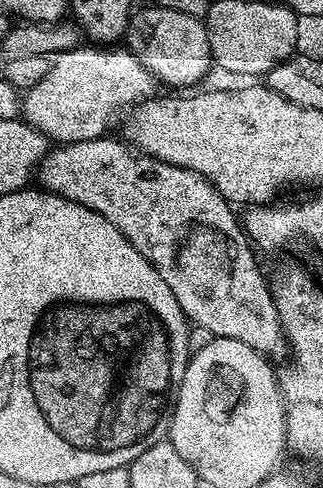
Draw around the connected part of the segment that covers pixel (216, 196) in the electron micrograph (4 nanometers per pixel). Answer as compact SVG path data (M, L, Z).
M107 136L57 145L38 167L36 178L42 181L39 182L41 189L64 196L84 208L92 208L100 212L104 220L116 224L124 237L158 269L160 276L164 276L168 288L172 288L187 319L195 327L203 326L207 335L215 338L240 340L240 344L248 344L248 348L267 360L287 357L288 339L274 303L271 283L268 278L266 282L258 267L259 255L239 215L238 218L234 215L235 207L220 196L218 189L204 176L139 153L133 145L125 146L114 136Z

